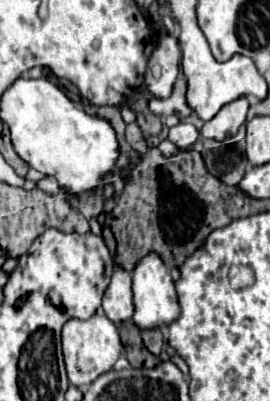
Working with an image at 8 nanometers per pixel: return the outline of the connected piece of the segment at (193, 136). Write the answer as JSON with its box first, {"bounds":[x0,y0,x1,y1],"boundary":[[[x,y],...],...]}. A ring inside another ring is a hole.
{"bounds":[169,123,199,149],"boundary":[[[179,123],[169,129],[169,141],[177,149],[191,149],[193,143],[197,141],[197,137],[199,137],[199,131],[191,123]]]}

